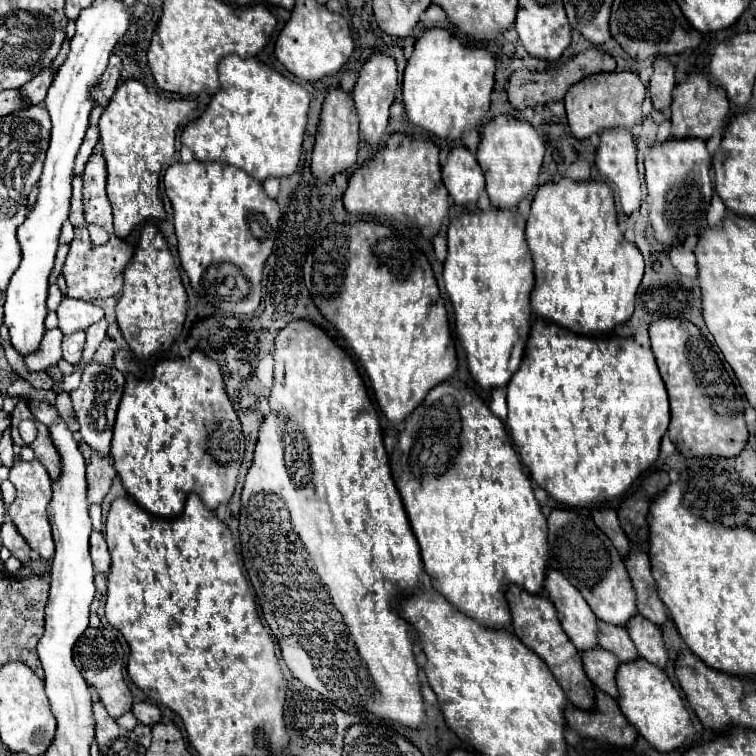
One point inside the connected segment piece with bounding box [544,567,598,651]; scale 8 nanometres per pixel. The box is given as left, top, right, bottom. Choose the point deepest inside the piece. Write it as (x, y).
(579, 622)

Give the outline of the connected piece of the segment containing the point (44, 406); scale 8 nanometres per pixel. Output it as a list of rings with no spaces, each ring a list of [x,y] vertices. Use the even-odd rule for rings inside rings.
[[[32,399],[29,402],[29,408],[33,417],[46,426],[50,426],[56,421],[58,412],[55,408],[45,402]]]

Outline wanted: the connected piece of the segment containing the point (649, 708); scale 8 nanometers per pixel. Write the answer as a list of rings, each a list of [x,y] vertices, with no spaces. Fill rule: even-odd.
[[[642,657],[636,659],[636,663],[620,663],[616,671],[616,681],[620,711],[652,747],[668,753],[692,739],[694,727],[690,723],[684,701],[660,667],[648,663]]]

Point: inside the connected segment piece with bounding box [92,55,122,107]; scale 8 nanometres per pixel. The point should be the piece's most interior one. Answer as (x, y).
(105, 88)

